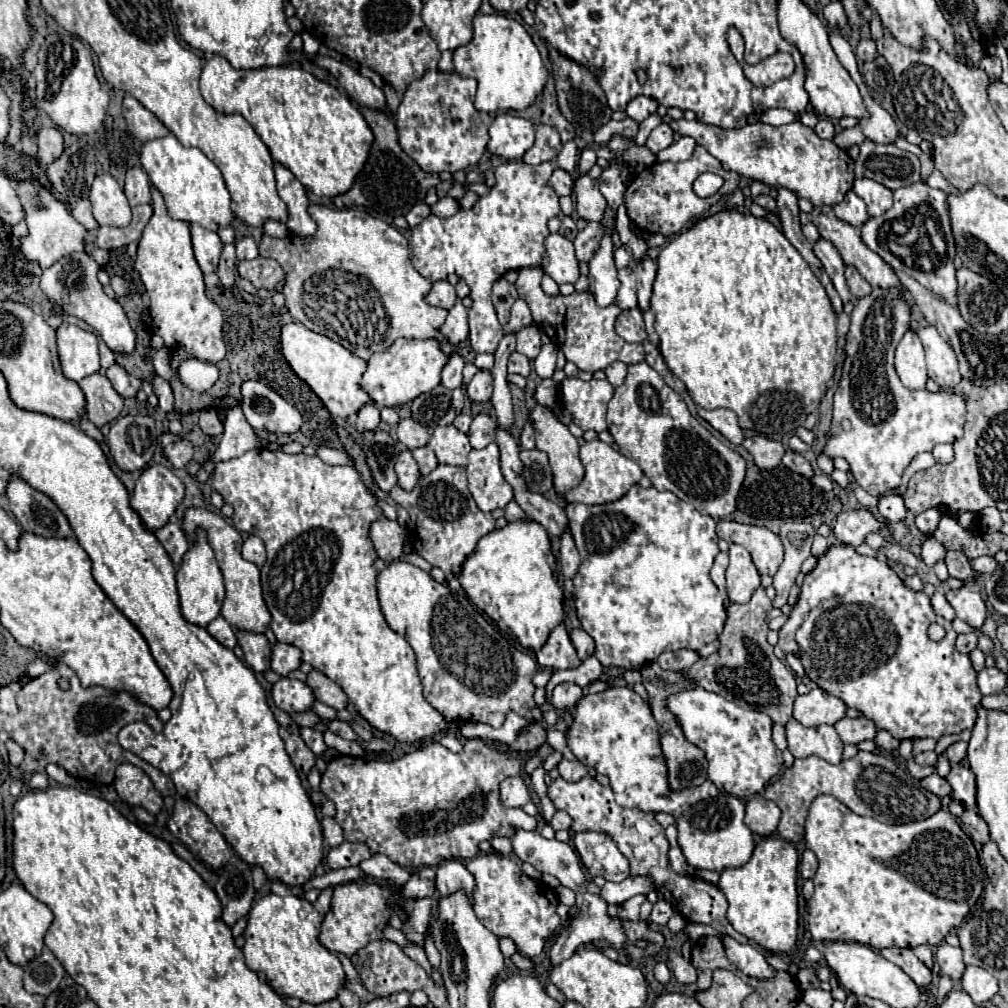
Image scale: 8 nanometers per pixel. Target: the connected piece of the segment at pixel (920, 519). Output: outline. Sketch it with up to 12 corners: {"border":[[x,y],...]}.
{"border":[[928,509],[916,517],[916,527],[932,537],[940,523],[940,511]]}

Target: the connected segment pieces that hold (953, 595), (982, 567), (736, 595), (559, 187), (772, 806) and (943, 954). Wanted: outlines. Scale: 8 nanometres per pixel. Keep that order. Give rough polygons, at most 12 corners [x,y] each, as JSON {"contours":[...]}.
{"contours":[[[946,591],[958,619],[978,629],[986,619],[980,591]],[[990,555],[972,561],[976,573],[992,573],[998,563]],[[730,545],[726,591],[748,603],[760,575],[742,545]],[[556,169],[550,185],[558,195],[572,195],[572,177]],[[754,795],[744,823],[756,835],[774,835],[780,809]],[[948,943],[936,949],[940,973],[960,979],[964,973],[962,949]]]}

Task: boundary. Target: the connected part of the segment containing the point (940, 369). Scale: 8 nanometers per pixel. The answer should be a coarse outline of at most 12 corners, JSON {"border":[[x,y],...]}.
{"border":[[920,327],[928,377],[942,389],[960,383],[958,359],[938,331]]}

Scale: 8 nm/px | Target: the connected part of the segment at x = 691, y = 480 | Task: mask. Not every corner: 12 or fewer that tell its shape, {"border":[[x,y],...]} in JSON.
{"border":[[646,361],[608,403],[608,431],[658,491],[714,521],[746,461]]}

